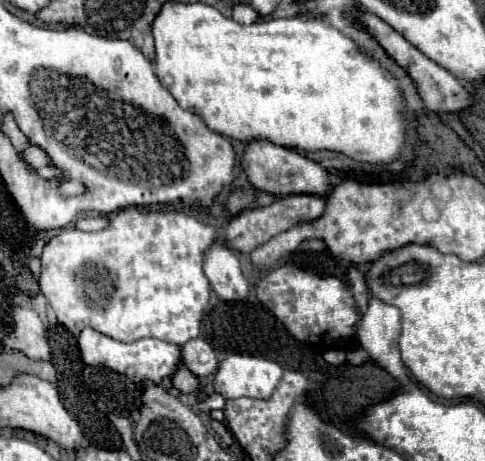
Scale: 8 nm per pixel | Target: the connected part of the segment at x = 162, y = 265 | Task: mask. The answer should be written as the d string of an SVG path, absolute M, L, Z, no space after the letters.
M292 194L292 196L286 196L286 198L278 198L274 200L270 206L264 206L264 208L254 208L254 210L248 210L240 216L234 216L228 224L224 226L208 226L208 224L202 224L198 222L196 218L188 216L188 214L182 214L182 212L146 212L142 214L138 208L126 208L126 210L120 210L116 216L110 218L110 224L100 230L100 232L82 232L82 230L62 230L58 236L54 236L46 246L44 246L44 252L42 252L42 278L40 278L40 290L42 294L48 298L50 306L54 308L56 316L58 316L58 322L64 324L74 336L78 336L86 326L114 338L114 340L122 340L122 342L134 342L134 340L140 340L140 338L158 338L158 340L164 340L164 342L172 342L172 344L186 344L188 340L192 338L200 338L202 336L202 318L206 314L206 308L208 308L208 296L210 296L210 282L208 278L204 276L204 270L202 270L202 262L204 262L204 252L210 248L210 244L214 240L218 242L226 242L226 246L234 248L234 250L240 250L240 252L252 252L254 248L262 246L264 242L268 242L272 236L300 224L300 222L312 222L316 218L320 218L320 214L324 212L326 208L326 198L318 198L318 196L308 196L308 194Z

